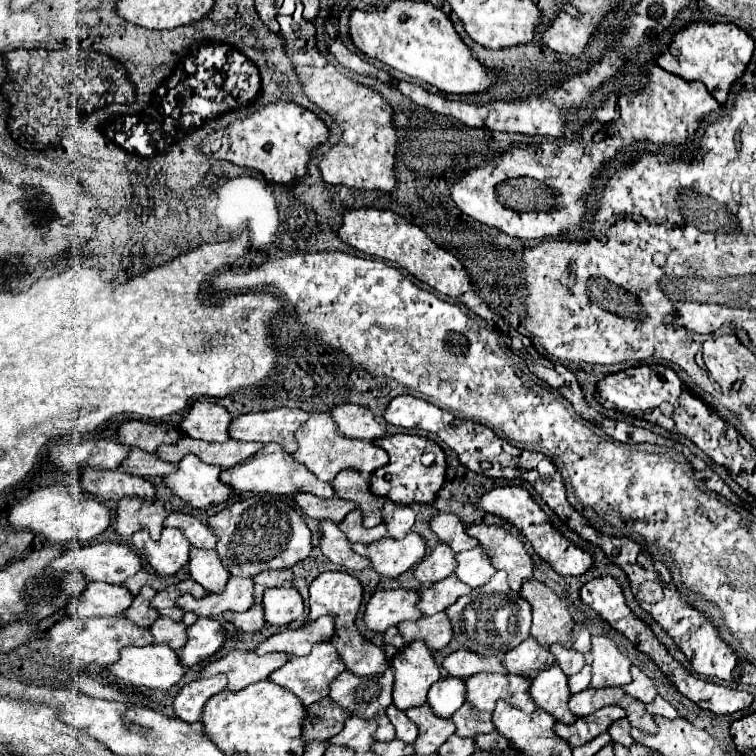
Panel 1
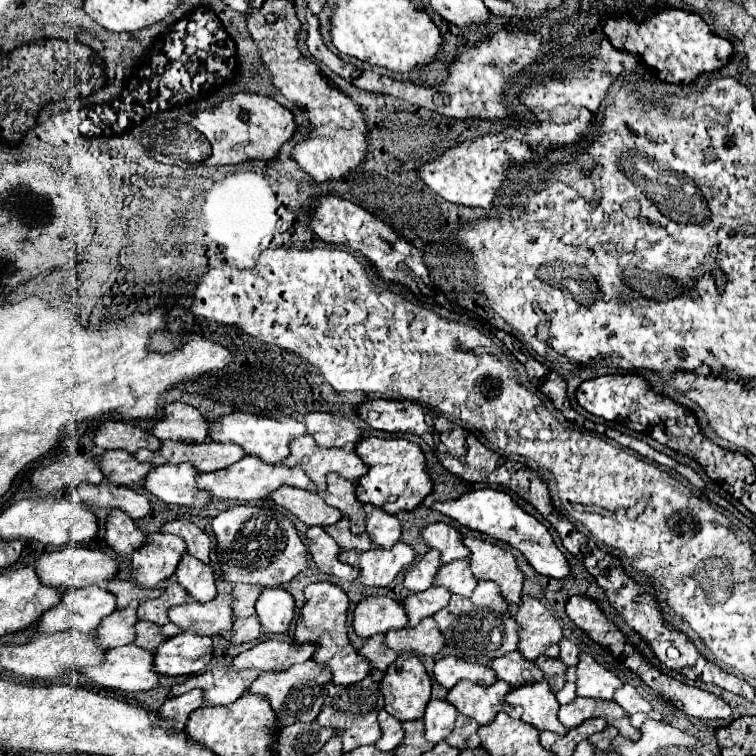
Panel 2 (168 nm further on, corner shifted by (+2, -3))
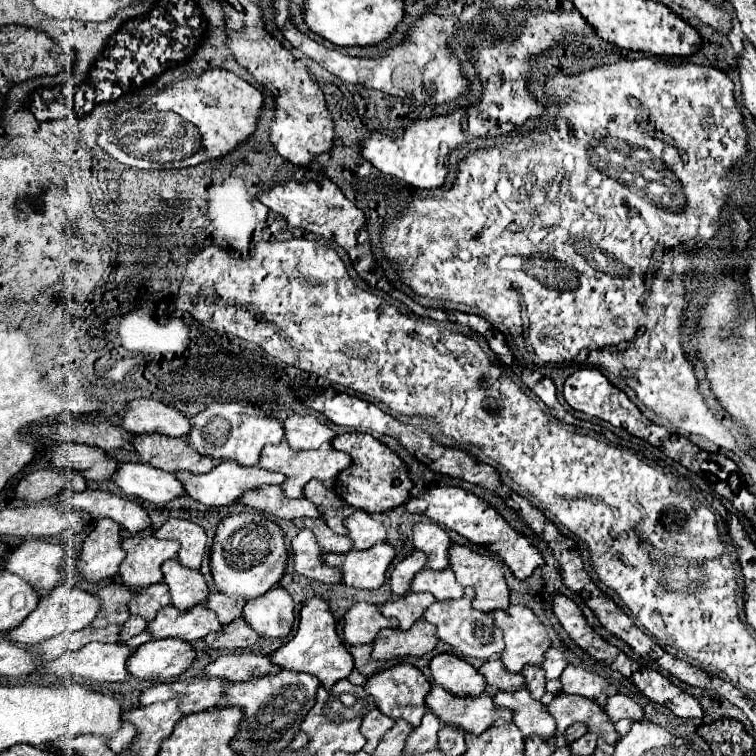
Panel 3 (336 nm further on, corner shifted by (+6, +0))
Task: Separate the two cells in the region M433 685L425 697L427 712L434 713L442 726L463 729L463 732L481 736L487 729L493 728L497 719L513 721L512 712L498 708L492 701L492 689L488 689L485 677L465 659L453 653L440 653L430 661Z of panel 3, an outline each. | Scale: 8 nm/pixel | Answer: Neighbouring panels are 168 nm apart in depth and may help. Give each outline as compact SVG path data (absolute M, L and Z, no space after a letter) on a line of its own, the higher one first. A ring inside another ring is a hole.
M440 653L430 661L433 683L458 697L477 697L487 690L485 677L465 659Z
M436 684L431 686L431 691L425 697L425 707L427 712L434 713L435 718L441 722L442 726L463 729L463 732L481 736L487 729L493 728L497 719L513 721L512 712L504 708L498 708L492 701L492 689L484 690L477 697L458 697Z

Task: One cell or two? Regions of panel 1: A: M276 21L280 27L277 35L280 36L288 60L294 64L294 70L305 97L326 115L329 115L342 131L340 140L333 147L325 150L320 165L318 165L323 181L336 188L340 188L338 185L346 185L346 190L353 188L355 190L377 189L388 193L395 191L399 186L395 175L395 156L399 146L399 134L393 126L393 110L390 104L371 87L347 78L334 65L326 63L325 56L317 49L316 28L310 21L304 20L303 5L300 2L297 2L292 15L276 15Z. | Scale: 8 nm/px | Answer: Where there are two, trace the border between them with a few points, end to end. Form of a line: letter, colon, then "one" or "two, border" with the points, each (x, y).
A: one

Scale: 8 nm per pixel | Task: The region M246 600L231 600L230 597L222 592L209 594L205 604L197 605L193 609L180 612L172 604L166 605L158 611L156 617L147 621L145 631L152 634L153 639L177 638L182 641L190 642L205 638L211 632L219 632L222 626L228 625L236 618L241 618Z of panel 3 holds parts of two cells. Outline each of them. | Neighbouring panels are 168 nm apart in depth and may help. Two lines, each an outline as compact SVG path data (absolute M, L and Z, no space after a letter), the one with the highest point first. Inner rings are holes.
M222 592L209 594L205 601L205 606L215 613L220 625L225 626L234 621L236 618L241 618L246 600L231 600L230 597Z
M172 604L158 611L156 617L147 621L145 631L152 634L153 639L177 638L190 642L205 638L211 632L219 632L222 625L217 616L205 604L180 612Z

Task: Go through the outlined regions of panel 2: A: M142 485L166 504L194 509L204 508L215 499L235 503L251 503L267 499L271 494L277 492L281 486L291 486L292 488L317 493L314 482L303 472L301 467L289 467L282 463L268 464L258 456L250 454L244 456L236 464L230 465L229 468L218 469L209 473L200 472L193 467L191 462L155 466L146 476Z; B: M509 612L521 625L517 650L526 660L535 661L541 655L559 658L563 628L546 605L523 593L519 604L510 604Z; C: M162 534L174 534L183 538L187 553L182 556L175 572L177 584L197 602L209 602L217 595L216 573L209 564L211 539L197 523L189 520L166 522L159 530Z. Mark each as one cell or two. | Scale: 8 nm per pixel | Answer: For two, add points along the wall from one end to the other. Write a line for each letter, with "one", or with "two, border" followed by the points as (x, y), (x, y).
A: two, border (203, 473), (196, 480), (196, 483), (205, 489), (213, 499)
B: one
C: two, border (186, 553), (197, 557), (208, 563)

